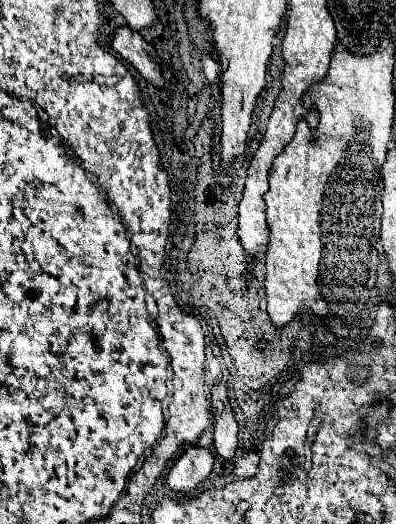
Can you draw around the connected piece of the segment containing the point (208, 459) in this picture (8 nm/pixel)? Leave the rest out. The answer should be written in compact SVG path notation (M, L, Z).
M190 446L172 466L166 484L176 494L190 494L212 472L214 452L208 448Z

